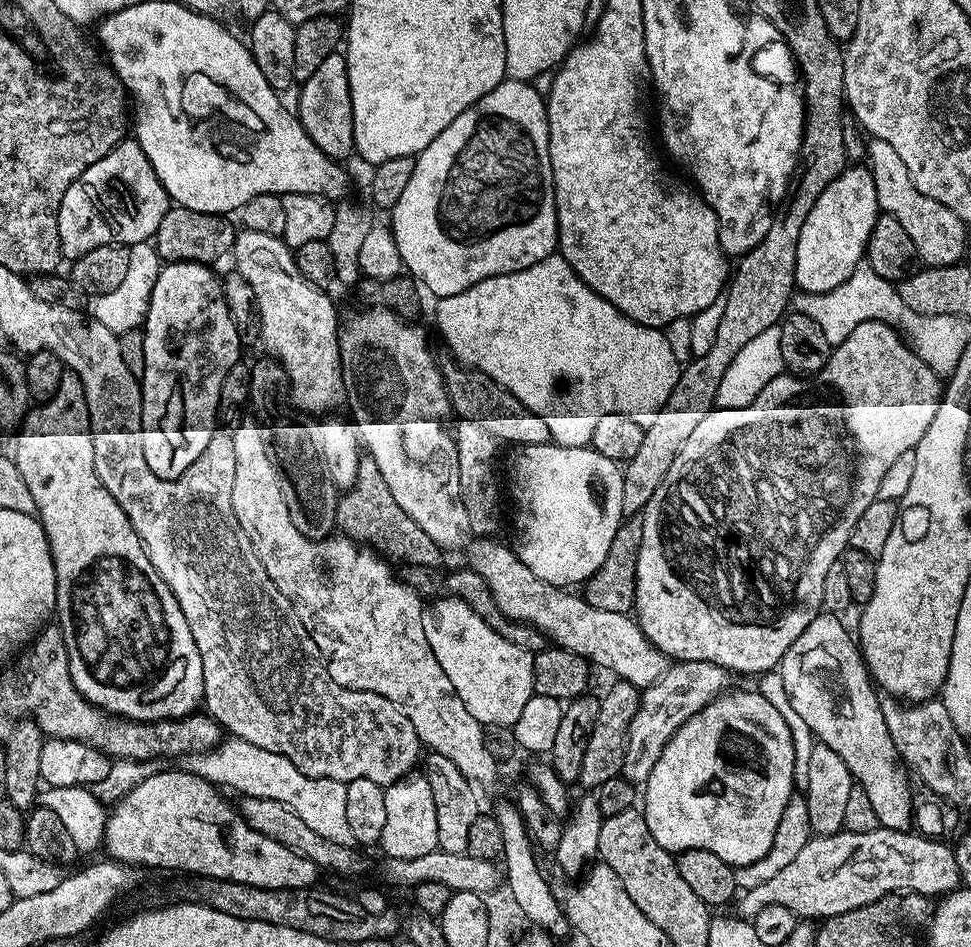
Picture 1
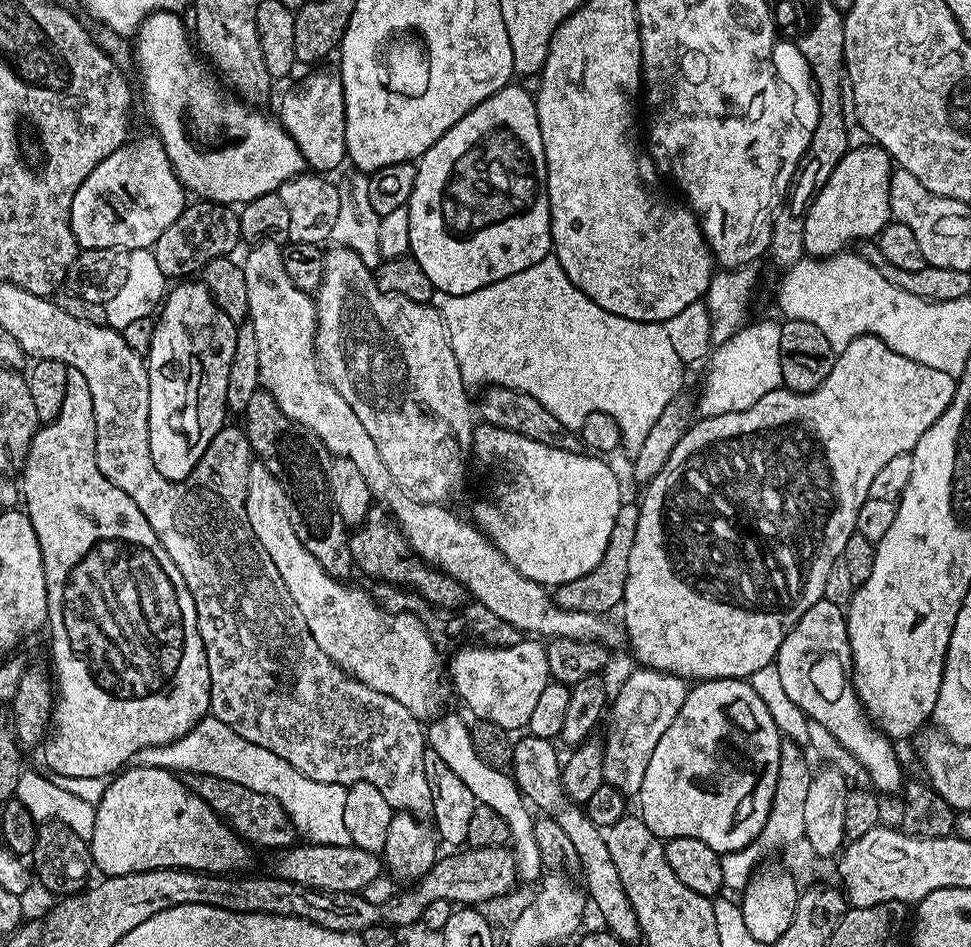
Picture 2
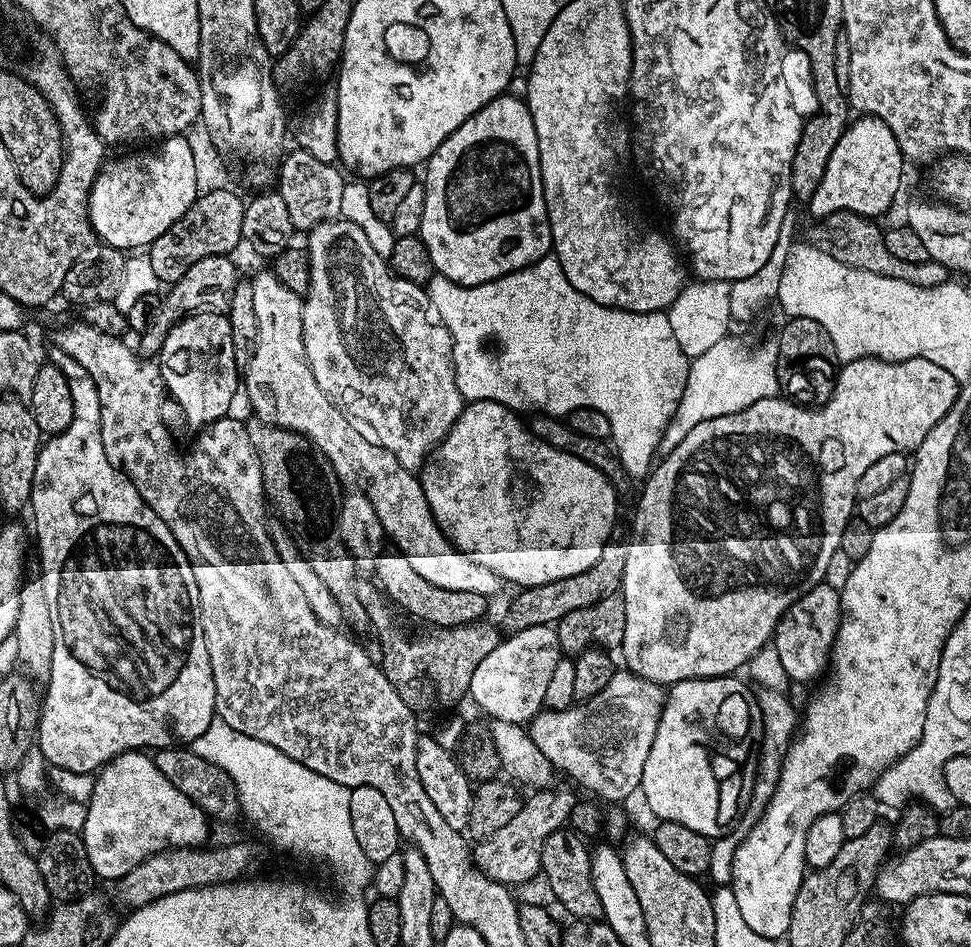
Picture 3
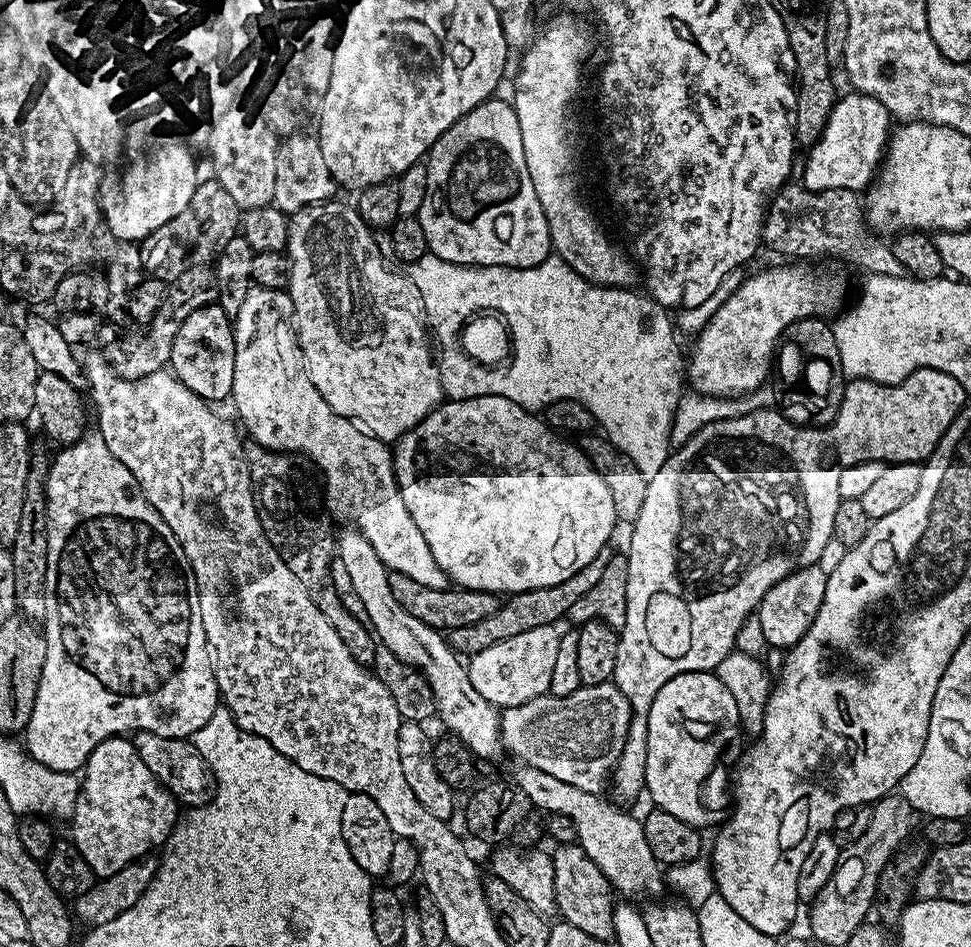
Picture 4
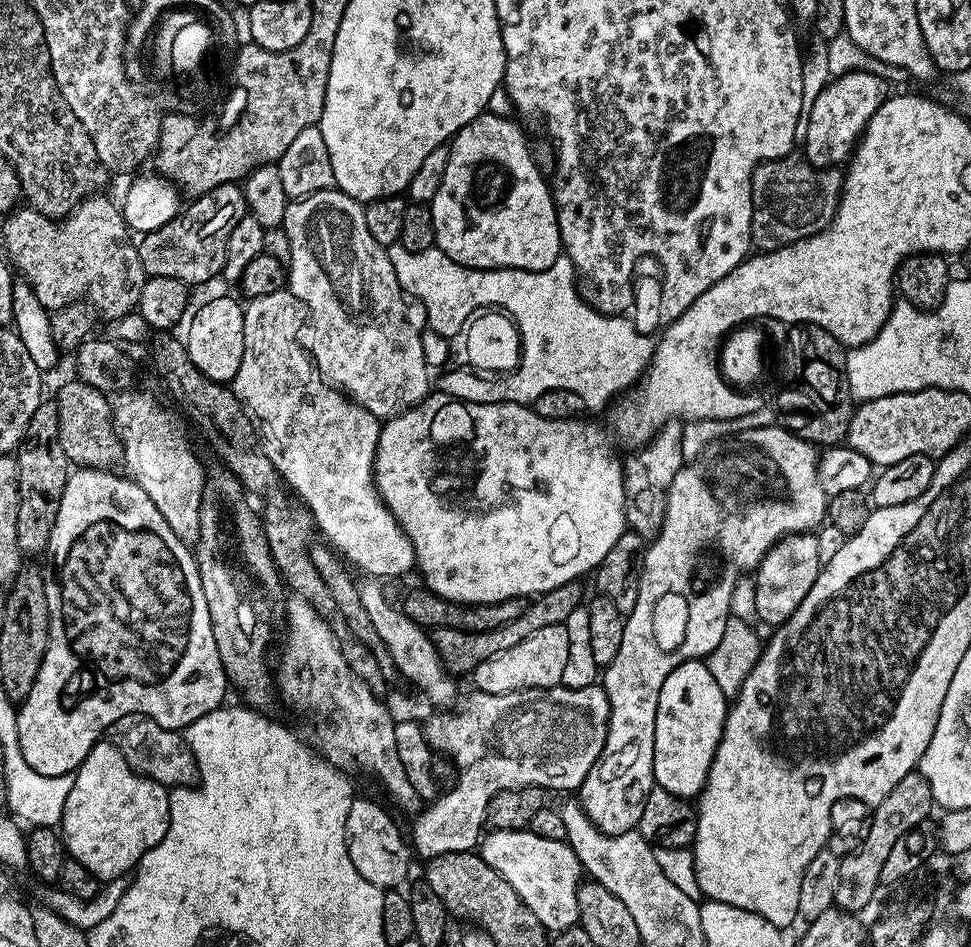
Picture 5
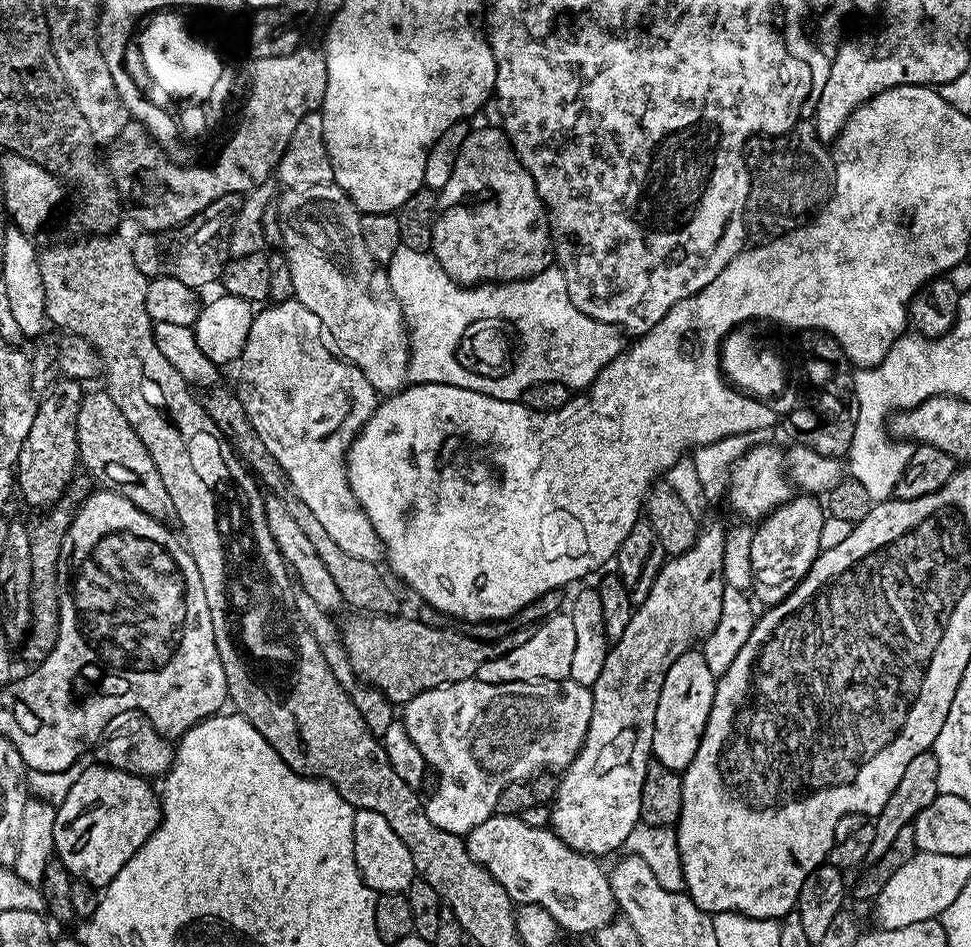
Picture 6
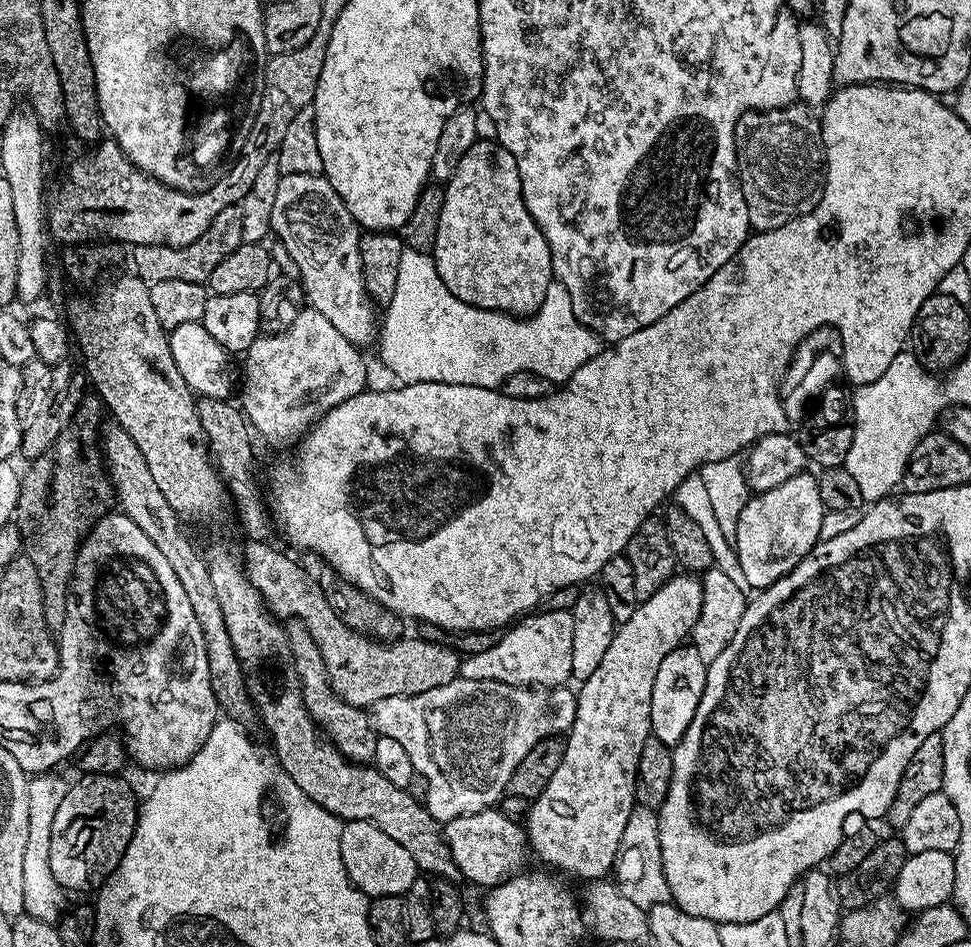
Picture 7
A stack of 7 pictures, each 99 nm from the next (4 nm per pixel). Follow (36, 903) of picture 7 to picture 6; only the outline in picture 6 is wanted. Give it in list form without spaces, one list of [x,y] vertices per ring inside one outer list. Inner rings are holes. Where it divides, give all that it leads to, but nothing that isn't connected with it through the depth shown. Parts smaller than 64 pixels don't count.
[[[91,751],[80,753],[80,756],[72,761],[66,771],[56,772],[33,772],[28,776],[29,789],[38,797],[46,800],[36,800],[30,798],[26,802],[26,806],[22,810],[22,838],[20,839],[20,853],[16,856],[14,869],[20,879],[26,883],[39,885],[45,876],[46,862],[53,859],[55,848],[53,846],[53,826],[56,817],[56,808],[66,798],[66,794],[70,792],[70,787],[78,782],[78,778],[92,768],[96,762],[95,755]]]

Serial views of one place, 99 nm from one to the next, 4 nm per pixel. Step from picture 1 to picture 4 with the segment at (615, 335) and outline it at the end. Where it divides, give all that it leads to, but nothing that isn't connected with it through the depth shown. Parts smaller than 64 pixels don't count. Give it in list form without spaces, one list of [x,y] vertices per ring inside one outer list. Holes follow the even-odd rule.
[[[431,254],[423,256],[414,266],[414,287],[416,295],[424,304],[426,324],[438,339],[444,343],[444,353],[439,353],[438,363],[440,366],[440,384],[444,388],[445,397],[448,400],[473,400],[479,396],[501,396],[510,398],[510,402],[518,402],[518,406],[528,409],[530,412],[539,413],[559,400],[577,400],[594,414],[597,425],[602,429],[603,435],[616,447],[630,462],[634,462],[636,472],[641,477],[647,478],[658,474],[662,466],[667,462],[672,448],[671,426],[674,422],[675,412],[678,410],[682,389],[680,389],[680,348],[676,345],[677,329],[674,320],[665,309],[661,308],[655,300],[642,297],[636,290],[605,288],[599,284],[591,284],[583,280],[563,258],[550,254],[538,266],[533,268],[474,268],[466,264],[454,264],[446,262],[442,258]],[[472,308],[500,308],[508,321],[512,323],[512,332],[516,332],[516,365],[510,366],[508,372],[484,372],[484,368],[476,368],[476,364],[468,364],[465,356],[460,356],[460,348],[456,348],[456,332],[460,332],[460,320],[472,312]]]

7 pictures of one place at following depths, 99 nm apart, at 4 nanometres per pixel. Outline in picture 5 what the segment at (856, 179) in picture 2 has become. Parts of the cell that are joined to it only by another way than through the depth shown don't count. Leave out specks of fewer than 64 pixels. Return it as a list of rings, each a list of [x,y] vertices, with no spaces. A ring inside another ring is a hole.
[[[852,72],[829,79],[829,84],[813,100],[811,97],[806,108],[806,123],[802,128],[802,155],[815,168],[835,169],[853,155],[865,126],[870,118],[874,118],[874,110],[878,110],[886,99],[884,84],[873,72]]]

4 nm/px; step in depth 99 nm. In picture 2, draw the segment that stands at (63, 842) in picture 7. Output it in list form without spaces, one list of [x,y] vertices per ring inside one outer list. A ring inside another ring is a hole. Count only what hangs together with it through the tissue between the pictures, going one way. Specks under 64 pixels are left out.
[[[125,767],[123,770],[115,773],[107,781],[108,784],[101,794],[100,800],[95,801],[96,817],[94,818],[94,834],[90,841],[91,847],[91,863],[94,865],[95,871],[100,871],[105,877],[134,874],[135,872],[154,871],[156,868],[179,868],[188,869],[192,872],[213,873],[213,874],[232,874],[240,868],[248,860],[249,845],[245,843],[241,837],[237,836],[227,823],[206,803],[202,798],[198,798],[195,792],[188,787],[183,779],[179,780],[172,772],[167,772],[164,768],[132,768]]]

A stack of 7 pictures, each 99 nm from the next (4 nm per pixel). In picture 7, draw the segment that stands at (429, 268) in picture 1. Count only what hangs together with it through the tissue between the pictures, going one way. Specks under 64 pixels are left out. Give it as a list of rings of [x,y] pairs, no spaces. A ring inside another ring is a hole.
[[[477,140],[470,150],[466,150],[462,162],[458,162],[458,170],[454,170],[452,177],[447,180],[442,218],[438,218],[434,259],[442,282],[450,294],[462,302],[521,318],[533,315],[542,306],[546,290],[554,280],[550,246],[526,210],[514,154],[510,154],[510,150],[503,148],[496,140]]]

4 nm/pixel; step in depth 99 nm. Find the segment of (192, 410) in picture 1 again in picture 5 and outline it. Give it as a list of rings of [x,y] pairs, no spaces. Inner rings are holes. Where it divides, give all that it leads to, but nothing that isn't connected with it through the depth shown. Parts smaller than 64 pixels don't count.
[[[216,296],[208,300],[196,313],[191,313],[188,324],[188,340],[186,347],[190,362],[218,384],[228,384],[238,374],[238,366],[242,366],[242,350],[244,349],[244,309],[232,296]]]

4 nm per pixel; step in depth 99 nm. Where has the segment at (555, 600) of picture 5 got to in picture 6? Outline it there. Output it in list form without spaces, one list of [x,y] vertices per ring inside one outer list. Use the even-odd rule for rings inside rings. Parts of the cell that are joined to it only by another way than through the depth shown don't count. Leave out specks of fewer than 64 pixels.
[[[352,614],[349,620],[340,620],[338,627],[340,630],[340,639],[344,642],[344,649],[348,652],[350,658],[350,666],[354,670],[354,674],[360,680],[363,680],[365,684],[370,685],[372,688],[378,688],[384,693],[386,699],[392,701],[393,705],[403,706],[410,703],[413,698],[418,694],[422,694],[426,690],[434,690],[435,688],[441,688],[444,684],[453,684],[454,682],[462,682],[463,680],[471,680],[478,674],[478,669],[485,664],[490,662],[494,658],[498,658],[502,654],[506,654],[510,650],[514,650],[514,646],[522,646],[522,642],[526,642],[526,638],[530,634],[529,629],[524,626],[517,627],[513,630],[509,636],[504,636],[500,640],[479,640],[478,638],[470,638],[467,631],[460,630],[455,632],[452,626],[447,628],[435,628],[434,626],[426,626],[418,618],[412,618],[412,620],[399,620],[399,615],[393,614],[391,616],[374,616],[371,614]]]

